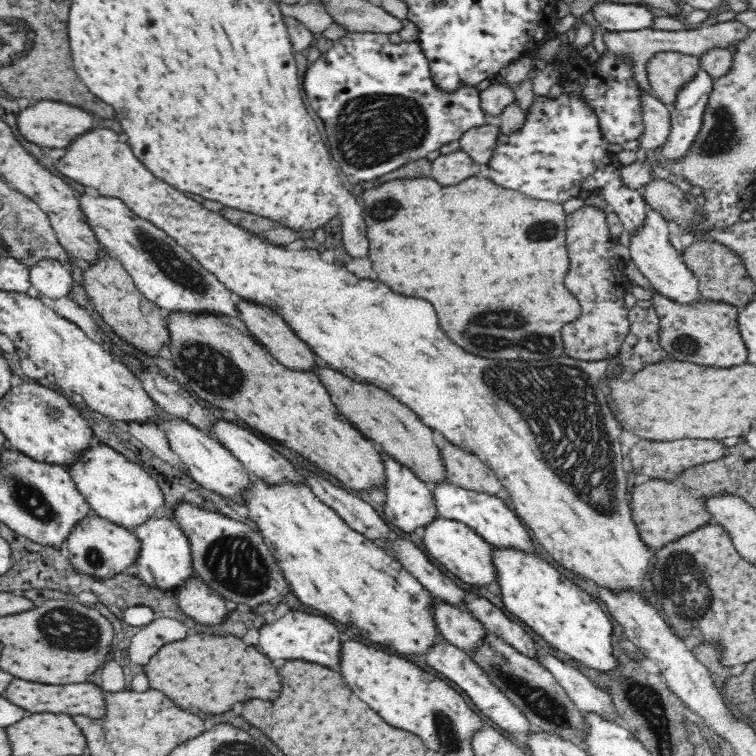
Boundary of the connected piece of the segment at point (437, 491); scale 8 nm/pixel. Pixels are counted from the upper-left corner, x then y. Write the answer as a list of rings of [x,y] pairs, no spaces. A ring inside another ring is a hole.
[[[442,481],[431,487],[438,516],[468,525],[492,547],[512,547],[526,553],[536,553],[530,534],[516,517],[516,511],[496,495],[490,495],[486,491],[466,490],[450,481]]]

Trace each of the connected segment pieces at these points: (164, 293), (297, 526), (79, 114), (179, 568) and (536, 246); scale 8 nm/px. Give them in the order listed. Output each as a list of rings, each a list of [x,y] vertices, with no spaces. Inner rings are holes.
[[[91,190],[77,195],[85,223],[90,226],[108,255],[120,261],[144,297],[168,312],[208,311],[208,313],[222,313],[239,318],[233,292],[214,274],[202,268],[196,258],[164,230],[136,215],[120,198],[100,195]]]
[[[252,475],[251,485],[241,494],[243,496],[243,505],[248,510],[248,516],[256,522],[260,529],[259,534],[264,538],[264,542],[269,546],[278,568],[282,571],[284,578],[289,584],[290,590],[302,601],[302,603],[328,614],[342,624],[350,624],[357,627],[360,634],[372,640],[376,645],[390,646],[395,654],[423,654],[439,639],[440,632],[434,622],[433,608],[431,608],[432,594],[425,589],[425,586],[411,573],[408,572],[403,564],[389,554],[383,546],[376,544],[366,536],[355,532],[338,513],[323,503],[313,492],[312,489],[302,483],[288,483],[284,481],[280,484],[268,485]]]
[[[40,100],[36,106],[22,110],[20,118],[18,118],[20,134],[30,142],[48,146],[48,148],[66,148],[76,136],[92,130],[92,126],[94,126],[92,114],[88,114],[76,106],[68,106],[62,102],[50,102],[50,100]]]
[[[150,517],[132,531],[138,537],[141,546],[134,566],[138,568],[137,577],[142,582],[162,590],[174,590],[194,575],[190,541],[174,520],[165,517]]]
[[[477,175],[466,178],[464,182],[460,182],[456,186],[440,186],[432,178],[396,179],[394,182],[382,184],[380,188],[366,190],[362,198],[364,198],[363,219],[368,226],[368,242],[370,242],[368,254],[370,254],[374,272],[394,292],[426,298],[428,302],[432,302],[438,312],[440,326],[446,328],[446,332],[450,334],[448,336],[450,340],[454,340],[458,346],[466,348],[466,352],[470,352],[470,354],[478,354],[482,358],[496,358],[496,360],[508,360],[508,358],[510,360],[544,360],[544,358],[556,358],[562,354],[564,344],[562,344],[560,330],[564,324],[574,322],[574,318],[578,318],[578,314],[582,312],[578,300],[564,288],[564,278],[570,268],[570,260],[568,260],[568,252],[566,252],[565,220],[567,212],[562,204],[530,198],[523,192],[503,188],[494,184],[489,178]],[[512,316],[516,318],[516,324],[504,324],[504,320],[510,320]]]

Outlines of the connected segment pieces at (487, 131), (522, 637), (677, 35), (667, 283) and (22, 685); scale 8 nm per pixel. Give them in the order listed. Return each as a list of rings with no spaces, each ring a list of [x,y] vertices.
[[[491,122],[490,124],[468,129],[459,138],[459,143],[461,149],[467,152],[476,162],[488,164],[489,160],[492,159],[499,134],[498,124]]]
[[[466,591],[465,606],[469,613],[483,624],[486,631],[504,639],[506,643],[516,647],[520,653],[537,660],[540,648],[518,623],[506,616],[502,609],[470,591]]]
[[[733,20],[690,30],[670,31],[646,28],[644,30],[634,31],[608,31],[607,34],[604,35],[604,41],[610,53],[619,56],[619,58],[631,60],[631,64],[633,64],[633,77],[638,83],[639,88],[648,91],[650,95],[654,95],[650,86],[650,81],[648,82],[645,69],[647,61],[650,61],[650,58],[652,58],[654,54],[663,51],[671,51],[699,58],[700,56],[704,56],[708,50],[714,50],[714,48],[726,48],[728,50],[728,47],[731,45],[736,46],[736,43],[745,39],[749,32],[750,28],[745,24]]]
[[[647,208],[645,221],[631,234],[629,254],[640,272],[648,278],[658,292],[682,304],[703,301],[700,296],[697,278],[686,266],[682,254],[678,253],[668,240],[671,224],[657,210]]]
[[[14,678],[6,690],[6,698],[14,702],[16,706],[30,710],[30,712],[52,712],[52,714],[84,714],[90,718],[102,718],[106,714],[106,704],[102,696],[102,688],[96,684],[66,684],[66,686],[50,686],[50,684],[38,684],[38,682],[24,682]]]

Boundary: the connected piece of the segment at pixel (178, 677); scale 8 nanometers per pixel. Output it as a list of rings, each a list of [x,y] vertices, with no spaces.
[[[198,634],[166,644],[150,658],[143,670],[150,678],[150,688],[164,692],[174,704],[182,708],[196,706],[212,714],[230,710],[234,702],[244,702],[250,698],[274,700],[280,694],[280,676],[270,658],[232,634]]]

